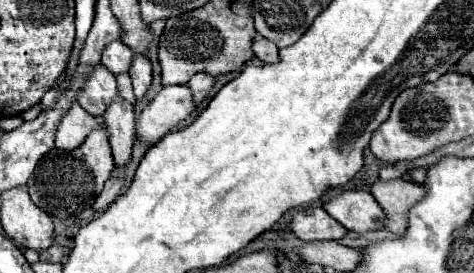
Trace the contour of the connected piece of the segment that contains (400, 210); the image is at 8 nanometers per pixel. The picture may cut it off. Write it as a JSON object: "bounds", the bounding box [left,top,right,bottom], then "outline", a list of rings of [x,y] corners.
{"bounds":[372,179,426,235],"outline":[[[378,179],[372,185],[372,195],[382,205],[388,217],[386,229],[390,233],[402,235],[406,233],[406,215],[410,213],[410,207],[414,207],[414,203],[418,203],[426,195],[426,189],[406,179],[396,179],[396,181]]]}

